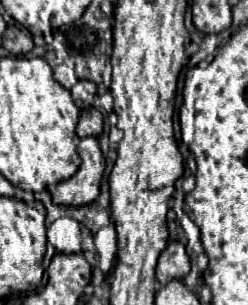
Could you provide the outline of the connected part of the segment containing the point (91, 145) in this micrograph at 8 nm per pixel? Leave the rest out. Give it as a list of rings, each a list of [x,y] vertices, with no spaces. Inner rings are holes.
[[[86,137],[78,143],[78,155],[82,159],[82,165],[78,171],[56,185],[52,193],[54,205],[66,205],[66,207],[80,207],[92,203],[100,193],[100,181],[104,175],[104,155],[100,151],[98,139]]]

